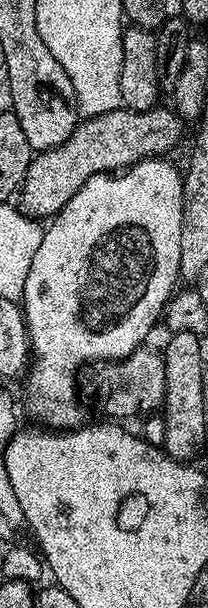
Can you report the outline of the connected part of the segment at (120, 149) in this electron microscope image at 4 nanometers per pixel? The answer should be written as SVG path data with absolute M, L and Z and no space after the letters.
M121 107L98 117L81 120L64 145L37 152L33 156L26 171L26 179L18 190L19 208L33 219L55 218L94 175L115 175L131 165L137 165L139 161L160 159L168 155L183 139L186 125L176 114L175 108L167 108Z

